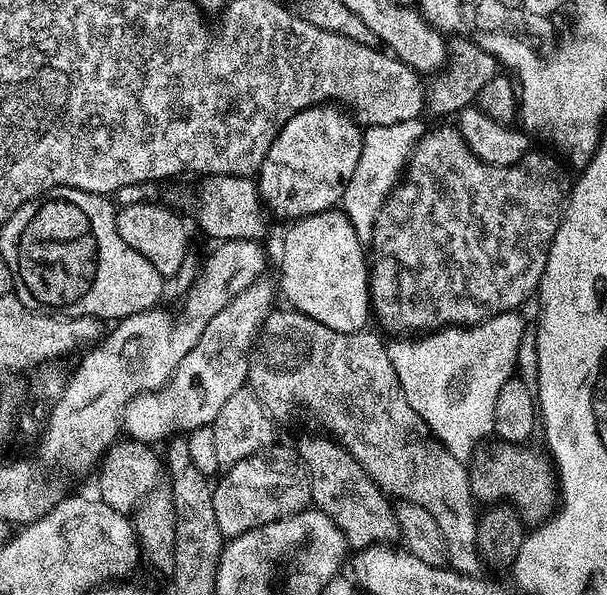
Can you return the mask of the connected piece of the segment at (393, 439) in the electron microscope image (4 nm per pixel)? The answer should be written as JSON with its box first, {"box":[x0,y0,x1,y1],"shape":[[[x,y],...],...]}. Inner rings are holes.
{"box":[247,307,482,576],"shape":[[[291,307],[283,308],[277,308],[265,319],[256,336],[249,363],[247,380],[262,407],[276,423],[292,421],[303,413],[317,417],[319,428],[350,451],[350,455],[362,463],[362,471],[366,471],[366,475],[370,475],[372,482],[389,498],[397,502],[418,503],[418,507],[430,511],[446,541],[448,565],[457,573],[477,576],[482,569],[476,526],[478,505],[472,495],[469,470],[465,462],[450,455],[446,446],[428,430],[427,423],[420,419],[414,407],[406,403],[402,383],[398,383],[398,371],[394,371],[394,363],[390,363],[385,342],[380,342],[373,331],[354,334],[330,331],[330,327],[322,327],[322,323]]]}

